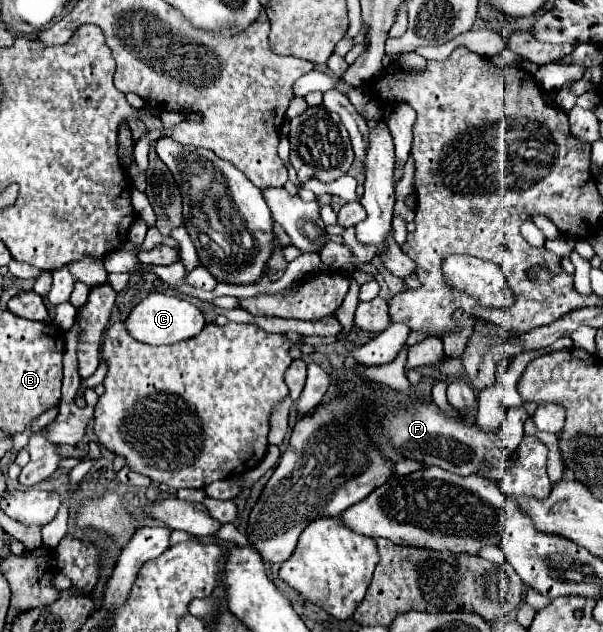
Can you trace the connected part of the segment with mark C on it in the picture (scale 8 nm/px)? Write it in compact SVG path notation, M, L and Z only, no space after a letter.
M150 293L132 309L132 313L126 319L126 325L132 337L136 337L138 341L144 341L150 345L172 345L172 343L196 337L204 329L206 319L204 319L204 313L184 297Z

